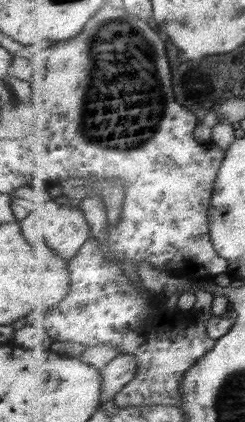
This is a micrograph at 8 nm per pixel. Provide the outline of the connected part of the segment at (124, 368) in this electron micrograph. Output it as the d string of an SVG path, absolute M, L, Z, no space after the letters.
M121 355L101 370L103 375L103 404L111 406L114 398L137 379L140 369L138 355Z

